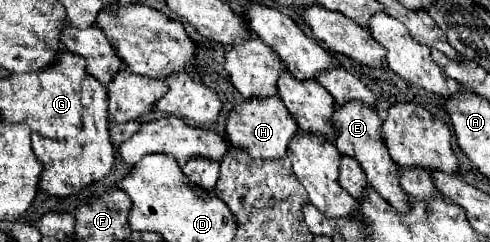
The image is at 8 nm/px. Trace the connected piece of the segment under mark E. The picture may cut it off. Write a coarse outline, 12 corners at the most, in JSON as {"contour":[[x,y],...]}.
{"contour":[[361,102],[337,108],[335,146],[401,214],[409,196],[379,136],[381,118]]}

